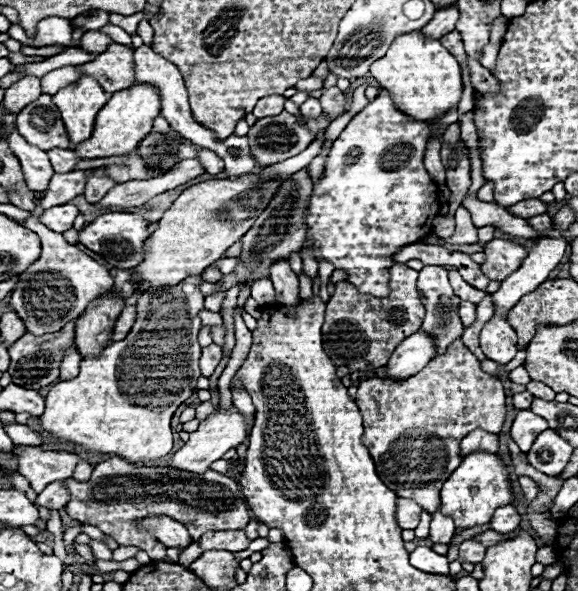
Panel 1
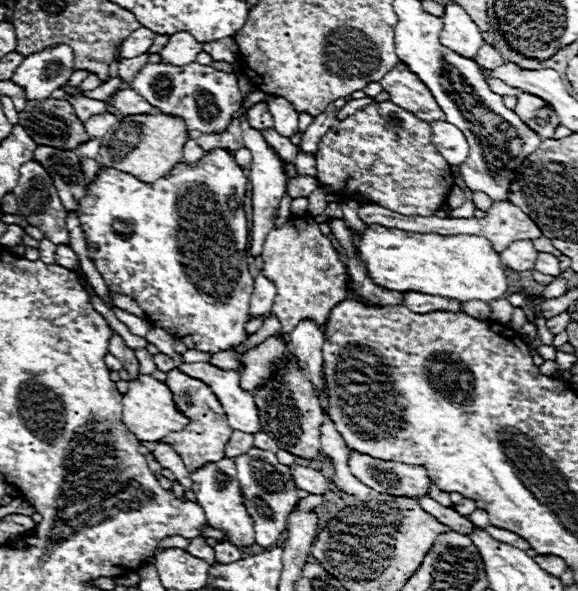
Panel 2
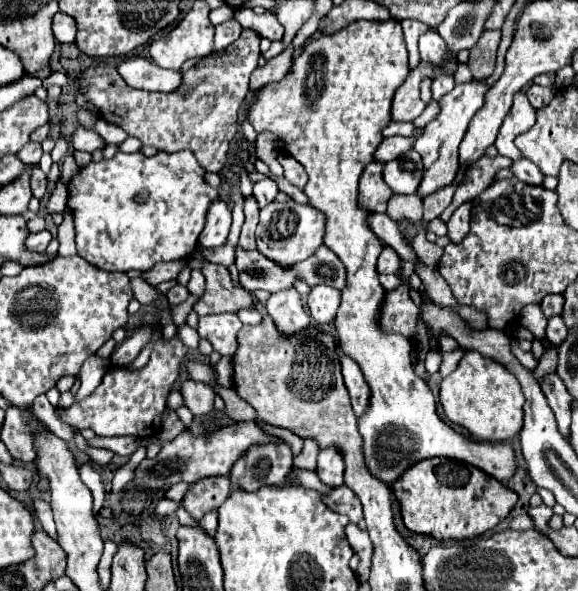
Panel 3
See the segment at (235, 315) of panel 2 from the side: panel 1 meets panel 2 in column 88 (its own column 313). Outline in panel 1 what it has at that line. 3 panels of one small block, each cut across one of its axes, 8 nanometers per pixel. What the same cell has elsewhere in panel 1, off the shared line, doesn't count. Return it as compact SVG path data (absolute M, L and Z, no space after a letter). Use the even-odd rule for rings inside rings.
M386 90L380 92L380 96L376 100L372 100L362 112L358 112L350 124L344 128L344 132L334 140L330 152L328 152L328 158L326 158L326 166L324 166L324 172L322 172L322 178L320 182L314 184L314 190L312 190L312 196L308 200L308 208L304 212L304 218L306 218L306 226L308 226L308 232L306 232L306 242L304 246L312 246L312 252L314 252L314 258L316 260L328 260L334 264L336 270L346 270L346 280L350 284L354 284L362 294L368 294L368 296L378 296L378 298L384 298L386 294L390 294L390 286L388 286L388 268L394 266L394 252L398 252L398 248L402 246L408 246L408 244L414 244L418 240L422 240L424 236L430 234L432 230L432 222L430 222L430 228L420 228L428 222L428 218L432 218L436 214L436 206L438 206L438 192L436 192L436 184L432 182L432 178L428 176L426 168L424 168L424 150L426 150L426 142L428 142L428 136L430 136L430 128L436 126L438 122L414 122L410 120L406 114L402 114L400 110L394 108L392 104L392 98Z

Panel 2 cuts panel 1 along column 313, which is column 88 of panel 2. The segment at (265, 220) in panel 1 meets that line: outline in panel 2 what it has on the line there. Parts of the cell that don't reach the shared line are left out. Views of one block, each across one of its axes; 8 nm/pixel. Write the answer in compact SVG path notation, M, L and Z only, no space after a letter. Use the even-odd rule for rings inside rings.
M38 146L34 158L42 162L42 166L50 172L66 212L78 212L78 206L86 198L90 186L90 182L86 182L82 174L82 164L78 154L58 148Z

